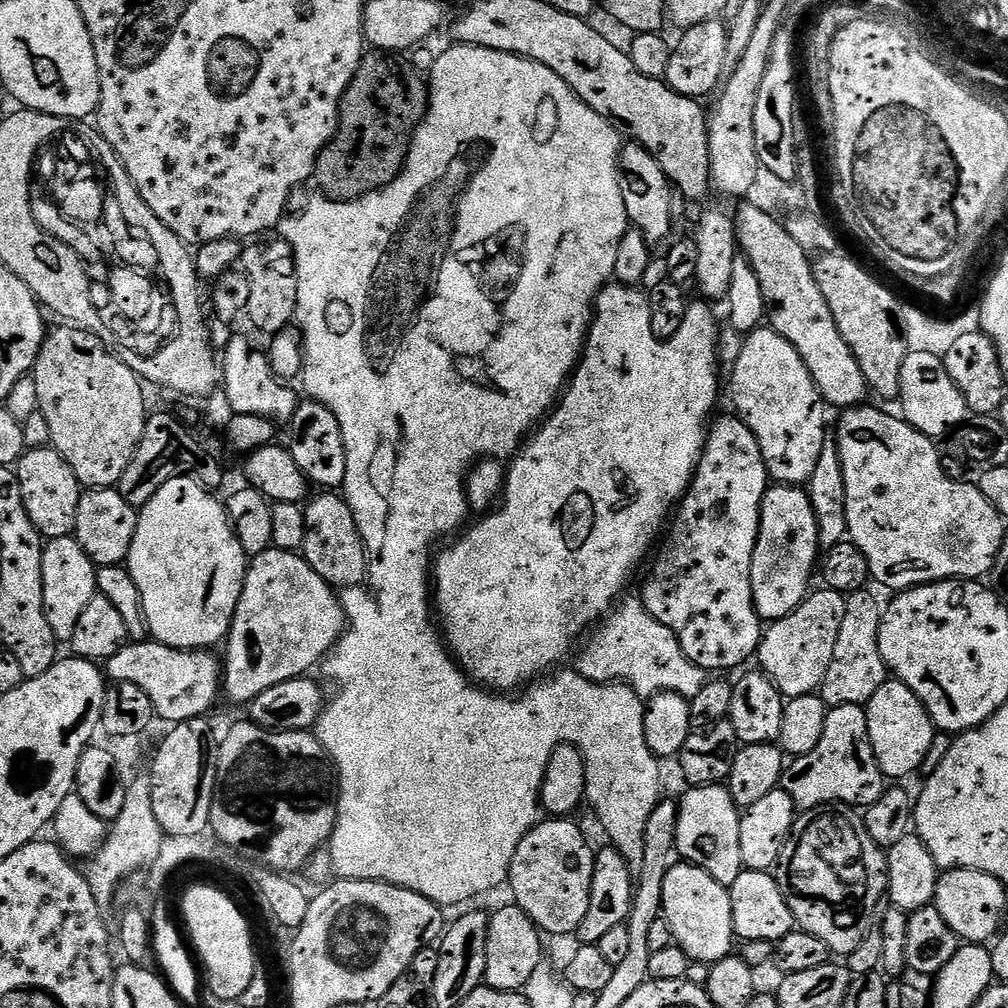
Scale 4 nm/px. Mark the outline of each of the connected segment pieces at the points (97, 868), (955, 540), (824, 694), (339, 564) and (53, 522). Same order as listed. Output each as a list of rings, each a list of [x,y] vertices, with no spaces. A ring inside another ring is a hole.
[[[145,799],[141,804],[129,802],[116,820],[111,821],[107,840],[92,857],[83,865],[84,877],[94,890],[94,898],[101,909],[108,910],[116,896],[116,887],[123,885],[133,874],[139,873],[140,867],[147,865],[156,855],[162,833],[154,818],[154,802]]]
[[[857,406],[854,408],[845,408],[839,413],[840,425],[836,428],[834,433],[834,439],[838,450],[840,451],[840,457],[842,458],[842,474],[846,478],[846,522],[848,523],[848,536],[852,543],[858,546],[858,550],[862,550],[862,554],[866,554],[866,562],[868,563],[868,575],[873,581],[877,580],[880,584],[885,584],[888,588],[896,588],[892,590],[907,590],[909,588],[919,588],[922,584],[936,584],[939,580],[975,580],[979,581],[981,578],[987,577],[991,573],[992,568],[996,565],[997,558],[1000,557],[1000,551],[1002,550],[1002,542],[1006,538],[1006,532],[1004,532],[1004,524],[1006,524],[1005,517],[998,514],[998,510],[994,510],[994,506],[990,506],[990,502],[986,502],[986,498],[982,498],[979,487],[975,483],[965,482],[959,478],[953,478],[948,475],[944,470],[944,461],[942,459],[941,449],[938,447],[937,441],[930,436],[924,436],[915,428],[910,426],[907,420],[901,418],[899,415],[891,416],[888,412],[883,412],[880,408],[868,408],[869,406]]]
[[[868,590],[854,592],[847,597],[842,630],[838,630],[838,642],[834,645],[834,659],[830,662],[830,670],[826,670],[824,683],[818,689],[818,695],[829,708],[867,705],[868,700],[874,698],[884,684],[886,665],[880,653],[881,615],[882,604]]]
[[[324,490],[316,495],[303,505],[306,518],[306,542],[302,549],[304,560],[314,570],[314,574],[322,577],[333,589],[363,585],[368,575],[368,552],[348,501],[332,490]]]
[[[51,446],[29,448],[14,467],[22,486],[22,502],[26,506],[26,514],[30,514],[30,522],[34,522],[40,535],[48,540],[73,535],[76,531],[82,485],[74,470],[70,470],[70,466],[57,454],[56,449]]]

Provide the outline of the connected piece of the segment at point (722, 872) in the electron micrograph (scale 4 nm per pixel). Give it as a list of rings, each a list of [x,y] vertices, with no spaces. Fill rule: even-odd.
[[[701,784],[687,790],[689,792],[678,800],[676,851],[679,859],[706,870],[714,882],[731,889],[732,884],[738,882],[738,874],[745,871],[740,837],[741,809],[737,808],[734,798],[730,798],[724,784]]]

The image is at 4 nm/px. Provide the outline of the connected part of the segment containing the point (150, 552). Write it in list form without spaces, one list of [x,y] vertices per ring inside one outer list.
[[[179,476],[170,482],[166,482],[154,494],[154,498],[150,498],[139,509],[136,518],[136,529],[134,530],[134,542],[130,546],[130,554],[126,561],[126,567],[130,575],[134,578],[134,586],[138,586],[138,594],[142,594],[142,610],[146,614],[146,622],[148,623],[148,631],[151,639],[157,644],[165,644],[171,648],[191,648],[193,650],[208,650],[213,646],[219,645],[221,641],[227,637],[229,630],[232,628],[232,619],[234,618],[234,610],[238,606],[238,598],[242,598],[242,590],[246,582],[246,574],[250,563],[249,556],[242,550],[242,542],[238,542],[238,538],[234,534],[231,522],[228,521],[228,509],[223,503],[220,504],[215,500],[213,493],[198,481],[190,476]]]

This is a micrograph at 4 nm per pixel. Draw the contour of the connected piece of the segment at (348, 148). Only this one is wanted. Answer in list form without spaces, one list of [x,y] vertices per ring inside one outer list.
[[[379,50],[365,51],[358,70],[346,86],[346,94],[340,103],[340,117],[332,141],[323,148],[316,159],[314,184],[330,200],[357,200],[367,192],[385,188],[404,168],[412,135],[428,113],[428,85],[421,73],[412,69],[411,63],[404,64],[399,55]]]

